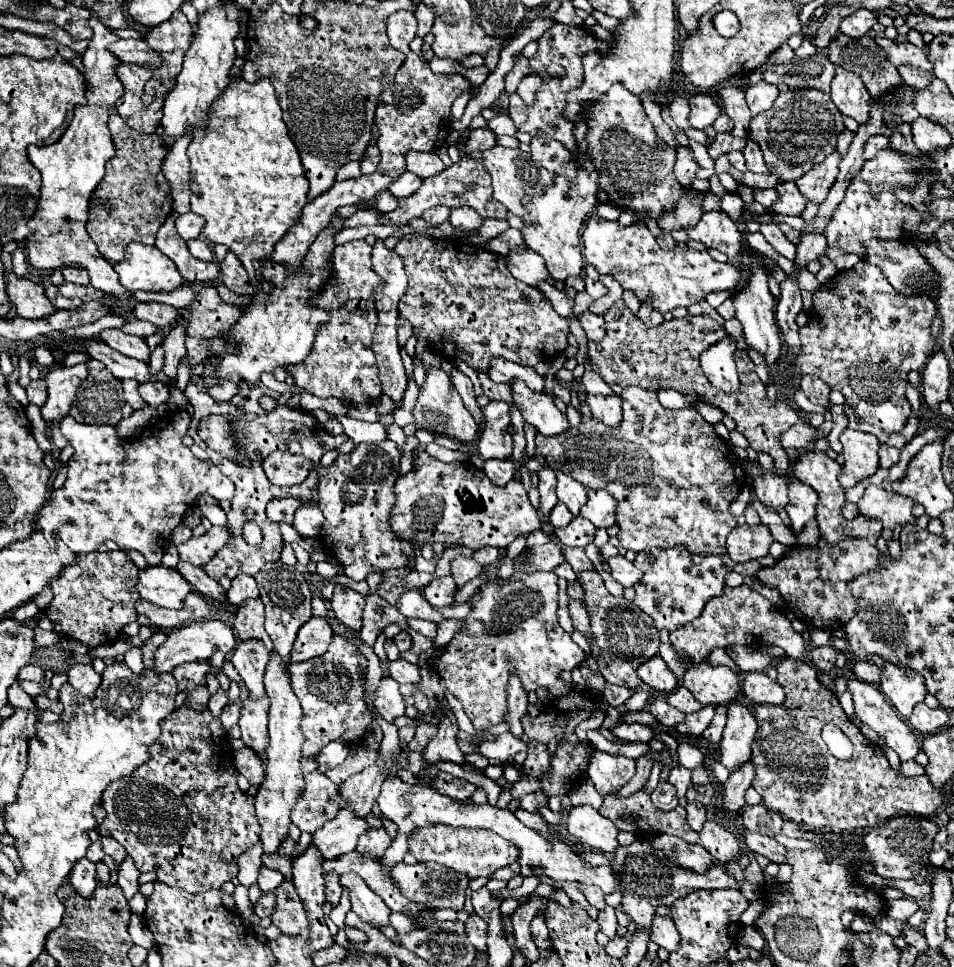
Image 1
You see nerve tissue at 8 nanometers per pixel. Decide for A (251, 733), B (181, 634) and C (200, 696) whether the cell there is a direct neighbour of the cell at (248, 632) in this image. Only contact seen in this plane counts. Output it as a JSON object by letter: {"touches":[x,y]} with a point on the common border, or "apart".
{"A":"apart","B":{"touches":[234,631]},"C":"apart"}

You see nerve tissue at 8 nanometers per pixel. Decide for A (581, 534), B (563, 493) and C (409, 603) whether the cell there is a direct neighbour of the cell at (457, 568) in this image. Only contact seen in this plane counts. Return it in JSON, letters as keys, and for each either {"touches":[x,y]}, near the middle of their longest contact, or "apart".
{"A":"apart","B":"apart","C":"apart"}

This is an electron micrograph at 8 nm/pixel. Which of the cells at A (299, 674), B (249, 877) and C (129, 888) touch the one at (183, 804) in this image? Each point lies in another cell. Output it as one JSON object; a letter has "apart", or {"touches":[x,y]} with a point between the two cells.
{"A":"apart","B":{"touches":[240,855]},"C":{"touches":[134,863]}}

